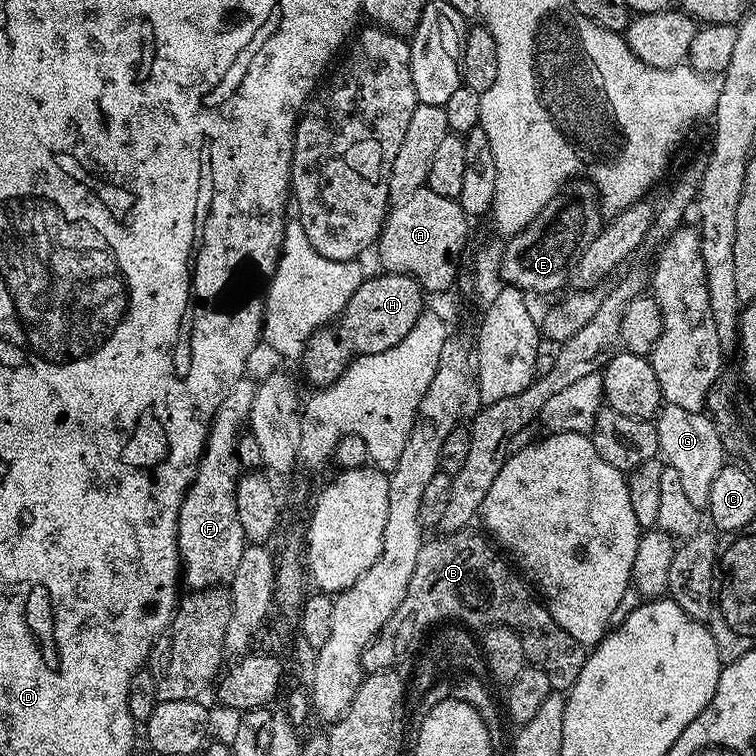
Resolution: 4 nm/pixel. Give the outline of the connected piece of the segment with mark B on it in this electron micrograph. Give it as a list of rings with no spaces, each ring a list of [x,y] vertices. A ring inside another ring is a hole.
[[[472,531],[450,532],[441,535],[441,540],[429,539],[424,543],[406,598],[402,598],[402,606],[394,610],[386,626],[382,626],[378,635],[369,642],[362,654],[361,669],[368,674],[395,669],[400,666],[396,664],[402,663],[412,651],[415,653],[421,647],[424,631],[426,636],[429,629],[441,622],[459,622],[472,630],[505,624],[516,631],[518,638],[522,638],[525,661],[545,672],[553,690],[567,693],[574,682],[578,682],[578,674],[582,674],[585,645],[570,638],[570,634],[554,622],[537,593],[516,577],[517,569],[491,543],[488,545]]]

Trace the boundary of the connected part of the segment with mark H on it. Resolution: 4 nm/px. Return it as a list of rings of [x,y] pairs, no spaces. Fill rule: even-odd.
[[[384,272],[380,276],[372,276],[360,285],[353,287],[348,293],[348,301],[344,311],[335,321],[315,332],[304,347],[302,363],[304,376],[317,389],[327,388],[348,369],[348,365],[357,356],[367,356],[385,352],[410,330],[414,330],[414,322],[426,310],[426,293],[424,288],[413,276],[403,276],[397,272]]]

